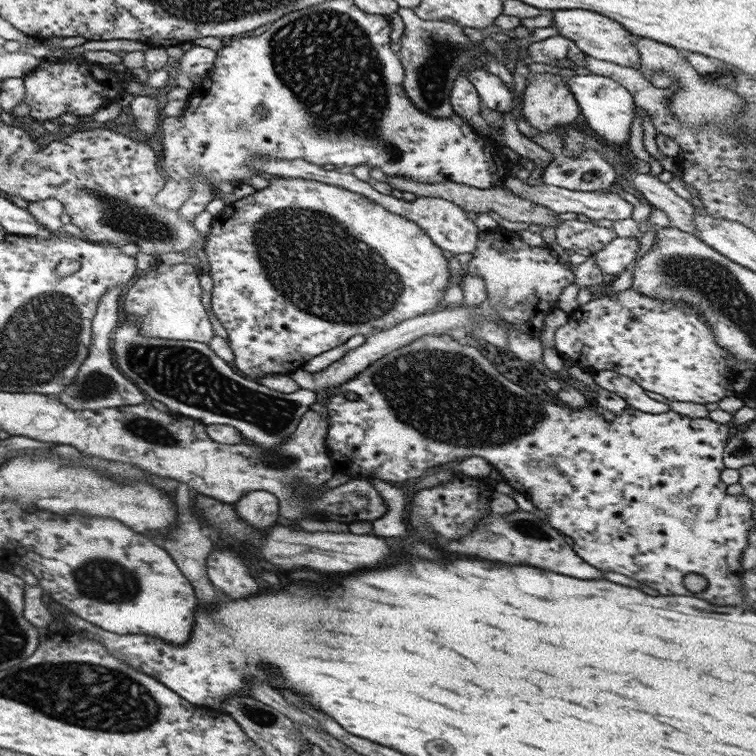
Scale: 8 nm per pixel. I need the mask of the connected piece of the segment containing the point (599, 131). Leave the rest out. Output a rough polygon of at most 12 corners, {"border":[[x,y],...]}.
{"border":[[563,77],[597,137],[626,148],[634,101],[624,85]]}

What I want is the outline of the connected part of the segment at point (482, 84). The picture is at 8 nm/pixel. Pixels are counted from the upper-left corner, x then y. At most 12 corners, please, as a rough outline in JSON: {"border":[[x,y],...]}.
{"border":[[485,68],[468,69],[465,77],[482,106],[507,111],[511,90]]}

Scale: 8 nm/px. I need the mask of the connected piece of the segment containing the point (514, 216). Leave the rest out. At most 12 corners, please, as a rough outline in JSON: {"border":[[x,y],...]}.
{"border":[[403,176],[387,184],[416,197],[448,200],[477,216],[493,210],[509,222],[564,224],[559,213],[511,194],[449,182],[425,184]]}

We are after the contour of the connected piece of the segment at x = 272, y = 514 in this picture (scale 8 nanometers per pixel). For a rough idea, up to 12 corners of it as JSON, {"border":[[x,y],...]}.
{"border":[[245,493],[234,503],[243,523],[259,533],[277,524],[276,496]]}

